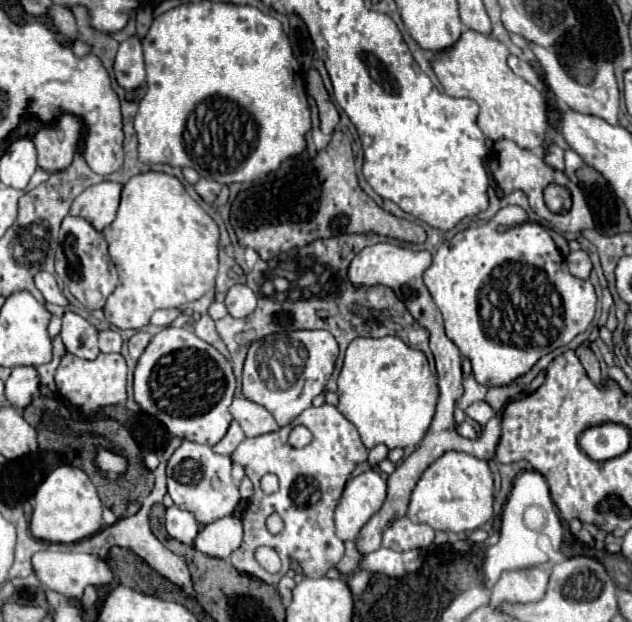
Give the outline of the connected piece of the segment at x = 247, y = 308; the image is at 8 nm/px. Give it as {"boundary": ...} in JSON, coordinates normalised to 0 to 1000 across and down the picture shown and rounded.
{"boundary":[[[372,457],[362,463],[359,479],[356,479],[356,492],[362,498],[366,508],[372,511],[388,511],[394,508],[403,492],[407,492],[407,476],[400,473],[400,466],[394,466],[394,460],[388,457]]]}

